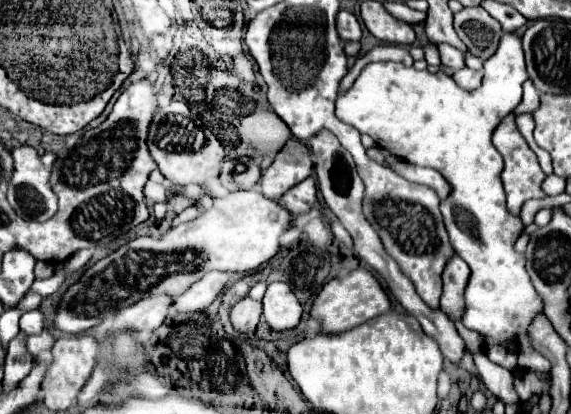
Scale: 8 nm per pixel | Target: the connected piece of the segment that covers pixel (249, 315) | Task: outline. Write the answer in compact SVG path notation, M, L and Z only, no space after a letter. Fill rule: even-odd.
M250 297L240 299L232 309L230 309L230 321L232 327L238 333L244 335L252 335L256 331L256 325L260 321L260 313L262 313L262 305L258 301L252 301Z

